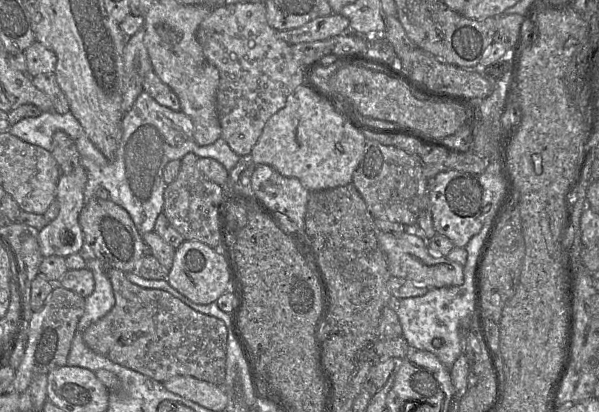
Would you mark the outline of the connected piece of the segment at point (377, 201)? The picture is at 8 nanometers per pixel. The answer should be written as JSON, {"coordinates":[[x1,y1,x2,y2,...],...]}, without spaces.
{"coordinates":[[366,139,363,157,352,176,355,186,374,219,398,222,405,226,417,223,420,201,428,192,423,162,394,146,385,146]]}

